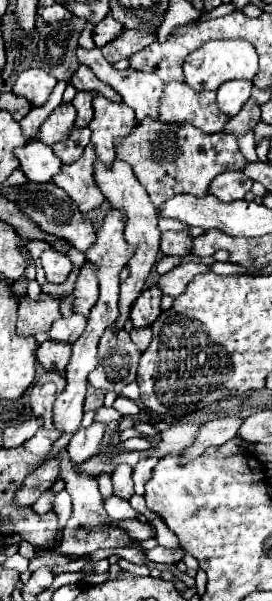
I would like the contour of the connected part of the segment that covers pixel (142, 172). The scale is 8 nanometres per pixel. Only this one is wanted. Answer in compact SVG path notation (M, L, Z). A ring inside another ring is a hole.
M142 119L128 137L116 143L116 155L120 161L126 161L132 167L136 179L144 185L156 207L180 193L204 197L216 175L244 169L244 155L240 153L234 135L206 135L194 125L170 125L162 123L160 119Z

